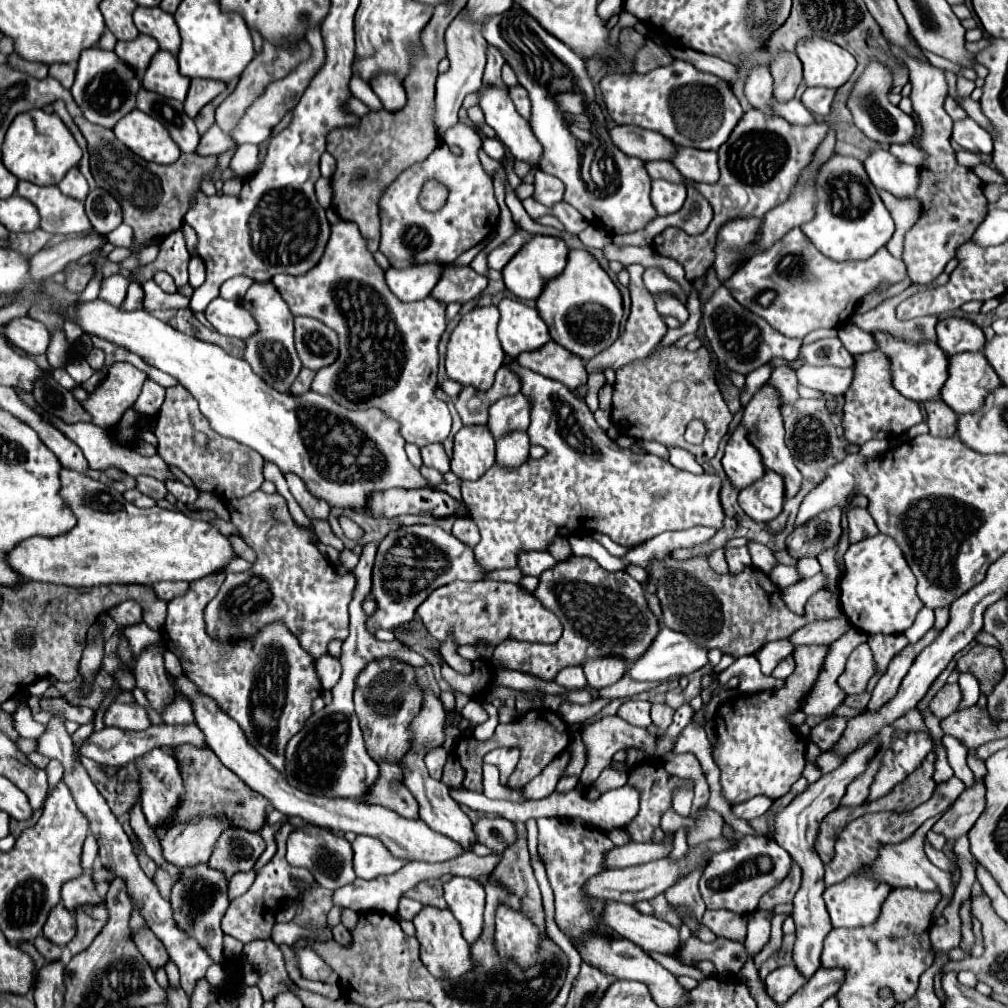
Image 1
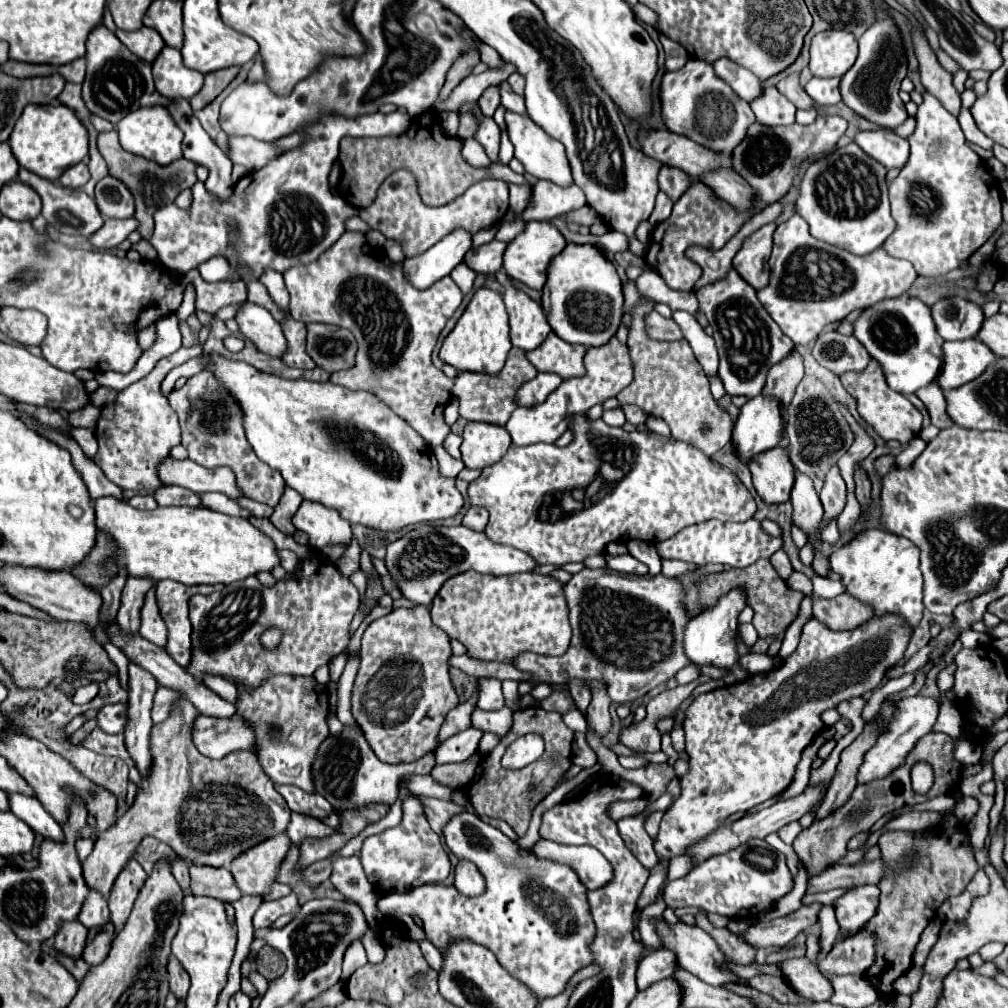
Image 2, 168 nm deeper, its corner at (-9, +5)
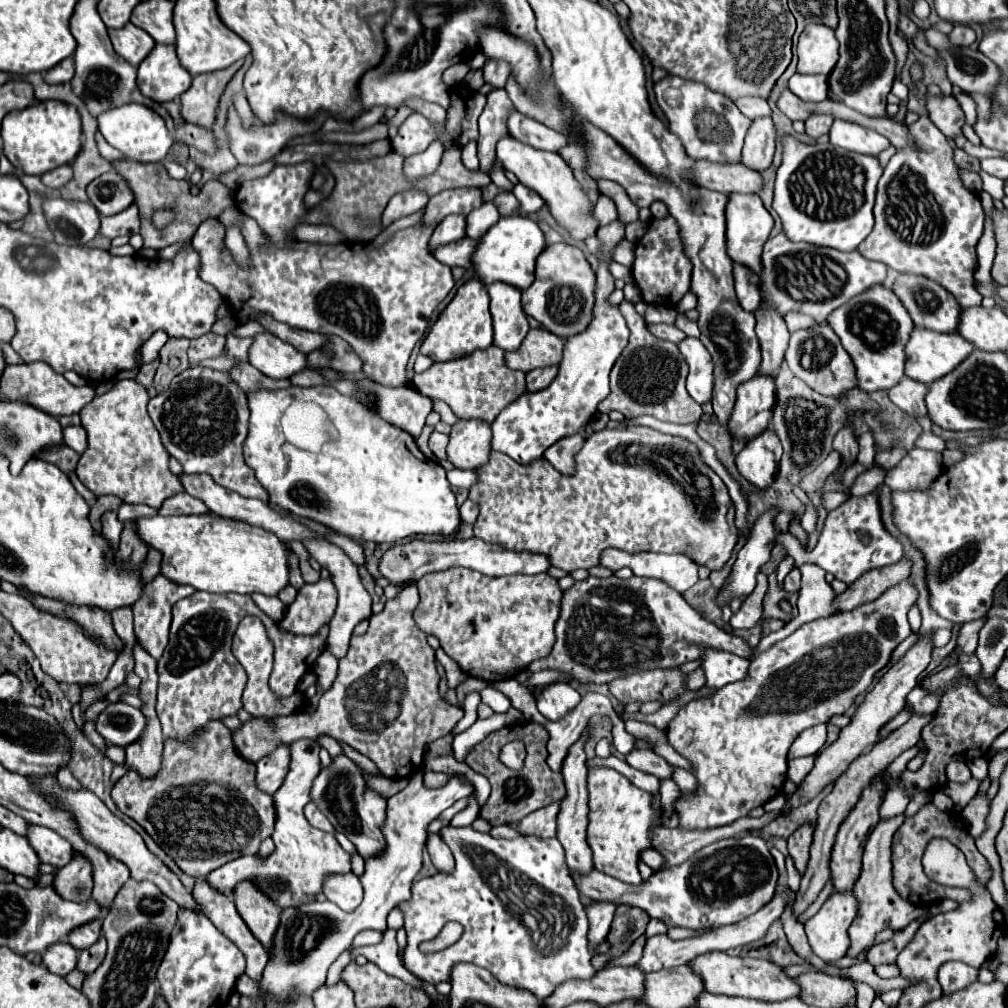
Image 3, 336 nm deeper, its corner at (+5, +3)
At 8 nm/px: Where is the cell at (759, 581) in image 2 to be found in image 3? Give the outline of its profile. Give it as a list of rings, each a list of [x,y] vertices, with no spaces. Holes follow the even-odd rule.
[[[758,573],[758,585],[756,585],[756,589],[742,603],[742,607],[738,609],[738,613],[734,613],[732,619],[730,619],[732,629],[750,629],[750,627],[754,627],[760,621],[760,617],[762,617],[762,599],[764,599],[766,587],[768,587],[766,575]]]

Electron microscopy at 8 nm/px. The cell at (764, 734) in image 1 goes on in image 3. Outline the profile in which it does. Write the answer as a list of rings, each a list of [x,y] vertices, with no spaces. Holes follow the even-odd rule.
[[[904,579],[882,593],[876,601],[802,625],[790,637],[774,643],[770,649],[754,657],[748,671],[750,675],[744,681],[736,681],[718,689],[714,697],[686,703],[670,721],[666,731],[670,745],[692,763],[698,779],[698,793],[684,795],[680,801],[676,801],[680,827],[714,829],[730,825],[736,819],[746,817],[754,807],[776,797],[776,793],[782,793],[788,749],[794,739],[804,729],[828,723],[834,715],[842,715],[854,703],[854,699],[872,685],[874,673],[880,671],[890,661],[892,651],[908,635],[912,635],[908,611],[916,601],[918,589]]]

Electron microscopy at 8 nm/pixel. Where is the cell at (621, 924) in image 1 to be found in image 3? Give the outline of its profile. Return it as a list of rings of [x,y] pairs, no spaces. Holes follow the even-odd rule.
[[[706,953],[688,965],[704,979],[706,991],[710,991],[710,993],[728,995],[728,997],[758,999],[758,1001],[766,1001],[766,1003],[776,1003],[776,1001],[800,997],[800,985],[792,977],[788,977],[780,965],[776,965],[768,959],[730,957],[726,953]]]

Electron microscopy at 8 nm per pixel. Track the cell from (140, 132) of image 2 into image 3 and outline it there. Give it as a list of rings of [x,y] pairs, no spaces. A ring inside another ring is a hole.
[[[128,103],[118,109],[108,109],[106,113],[102,113],[102,117],[98,117],[98,125],[100,125],[100,133],[112,147],[116,147],[124,157],[138,163],[162,161],[168,155],[170,147],[174,145],[174,139],[168,133],[164,119],[152,109],[138,103]]]

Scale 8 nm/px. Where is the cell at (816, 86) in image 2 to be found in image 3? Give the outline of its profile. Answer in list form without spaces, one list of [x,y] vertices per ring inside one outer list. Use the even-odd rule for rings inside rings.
[[[796,73],[790,79],[790,91],[802,101],[824,101],[828,99],[826,75],[802,75]]]

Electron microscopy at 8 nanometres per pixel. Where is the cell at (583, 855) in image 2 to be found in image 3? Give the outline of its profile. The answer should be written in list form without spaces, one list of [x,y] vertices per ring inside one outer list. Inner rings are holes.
[[[758,835],[716,841],[694,853],[682,865],[662,869],[640,885],[626,885],[596,869],[590,875],[574,877],[580,895],[590,901],[638,907],[646,911],[648,917],[664,921],[666,927],[684,927],[694,931],[716,929],[754,915],[774,897],[776,879],[778,869],[774,857],[770,855],[766,841]]]

